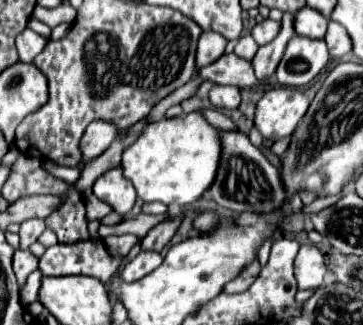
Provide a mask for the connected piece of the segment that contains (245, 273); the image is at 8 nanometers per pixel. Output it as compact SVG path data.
M256 258L254 262L250 262L248 266L244 266L244 268L242 268L242 272L240 272L232 282L228 282L224 290L232 292L232 294L248 290L248 288L250 288L250 284L256 280L258 272L260 272L260 262L258 262L258 258Z

